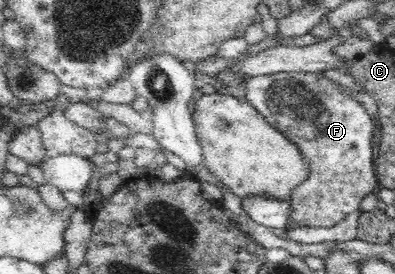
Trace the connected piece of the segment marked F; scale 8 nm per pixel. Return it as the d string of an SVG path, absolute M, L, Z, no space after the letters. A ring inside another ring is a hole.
M323 70L313 73L275 72L269 75L251 76L246 80L246 98L248 102L270 123L277 131L294 143L307 162L307 179L291 192L288 203L291 205L289 228L323 227L331 228L340 223L347 215L360 207L363 199L375 193L379 187L377 172L375 172L373 137L379 129L375 117L367 109L349 96L348 89L328 79Z

